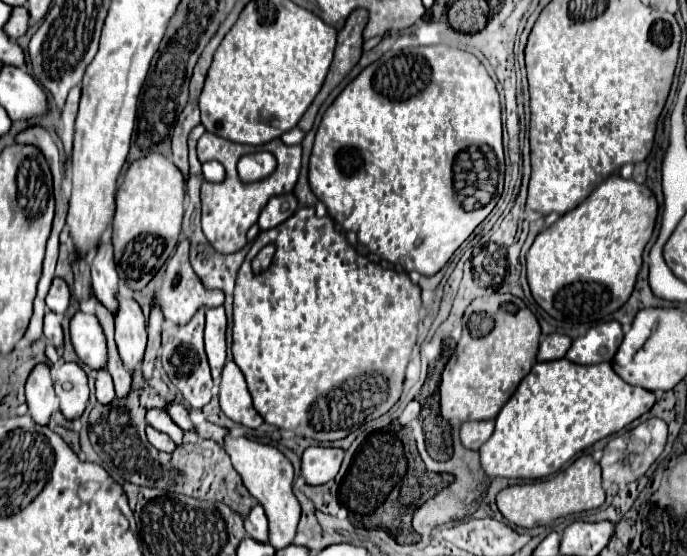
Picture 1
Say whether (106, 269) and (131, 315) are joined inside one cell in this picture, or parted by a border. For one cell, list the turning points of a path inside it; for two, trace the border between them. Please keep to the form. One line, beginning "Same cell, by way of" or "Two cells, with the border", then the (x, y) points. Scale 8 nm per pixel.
Two cells, with the border (114, 316), (118, 313), (119, 310), (119, 302), (117, 297), (121, 291)

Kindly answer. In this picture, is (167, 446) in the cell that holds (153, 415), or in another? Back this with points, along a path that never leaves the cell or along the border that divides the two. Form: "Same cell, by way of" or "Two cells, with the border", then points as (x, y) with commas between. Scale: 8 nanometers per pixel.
Two cells, with the border (148, 426), (155, 428), (158, 432), (163, 432), (164, 434), (167, 434), (171, 438), (171, 441), (174, 441), (174, 444), (177, 447)

